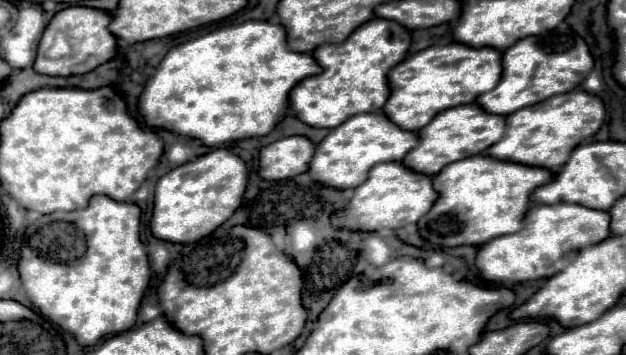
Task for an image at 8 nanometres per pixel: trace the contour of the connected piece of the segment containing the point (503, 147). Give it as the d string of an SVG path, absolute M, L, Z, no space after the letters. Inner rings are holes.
M575 89L571 93L549 97L539 105L531 105L527 109L519 109L507 115L505 137L491 149L487 149L487 153L495 159L557 171L567 163L567 157L571 157L571 149L575 149L575 145L583 141L593 139L593 135L601 129L603 123L605 123L603 99L587 91Z

